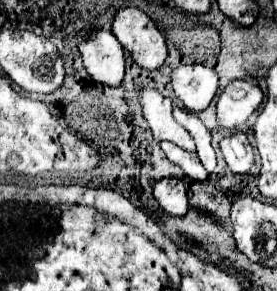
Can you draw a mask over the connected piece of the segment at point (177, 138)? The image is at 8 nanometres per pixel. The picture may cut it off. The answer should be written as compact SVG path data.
M143 87L137 93L137 101L143 101L143 117L149 123L157 141L171 141L181 149L195 153L195 141L187 129L183 129L171 115L171 99L155 89Z

